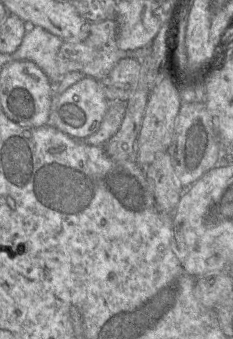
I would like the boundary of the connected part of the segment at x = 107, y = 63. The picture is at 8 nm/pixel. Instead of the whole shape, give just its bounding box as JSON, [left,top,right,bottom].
[56,18,126,80]

